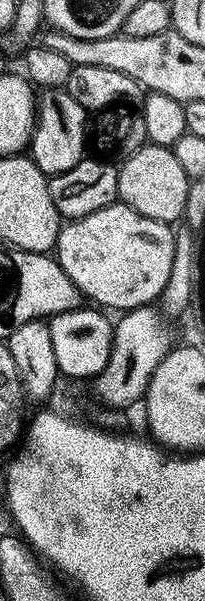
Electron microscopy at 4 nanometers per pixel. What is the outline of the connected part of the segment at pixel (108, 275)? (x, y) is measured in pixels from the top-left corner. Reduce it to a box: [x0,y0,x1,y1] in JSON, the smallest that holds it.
[57,202,174,310]

